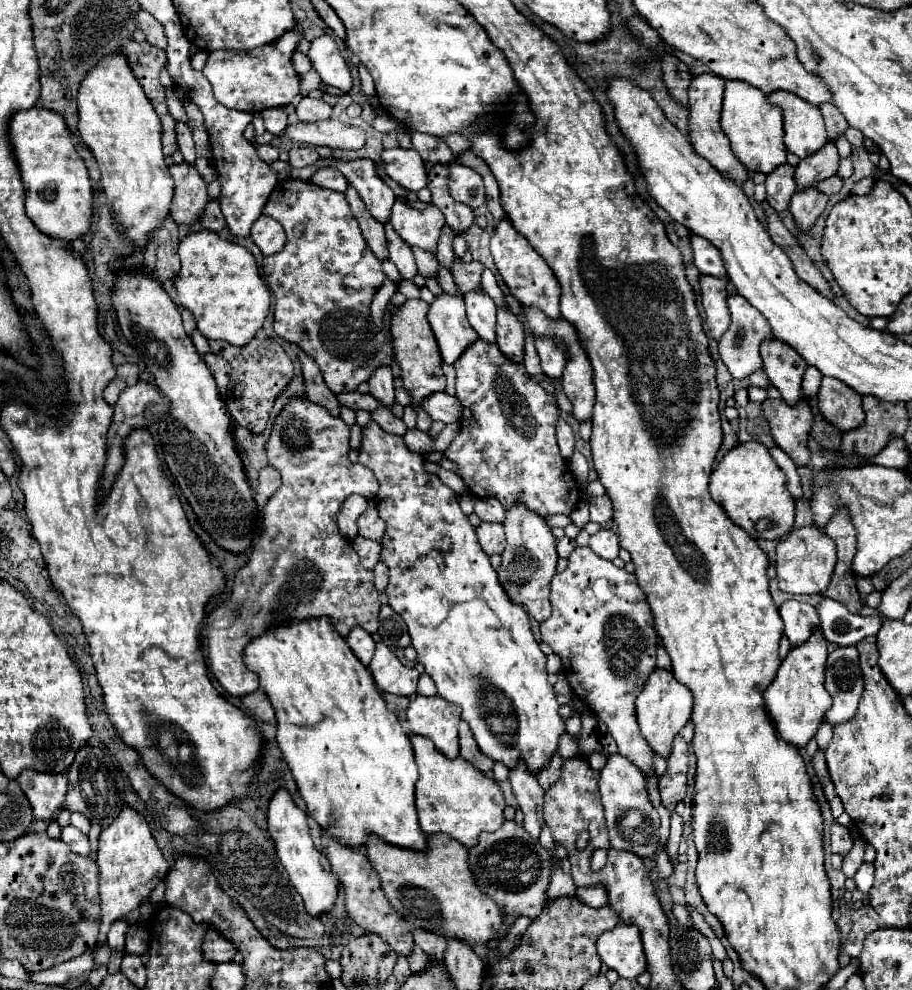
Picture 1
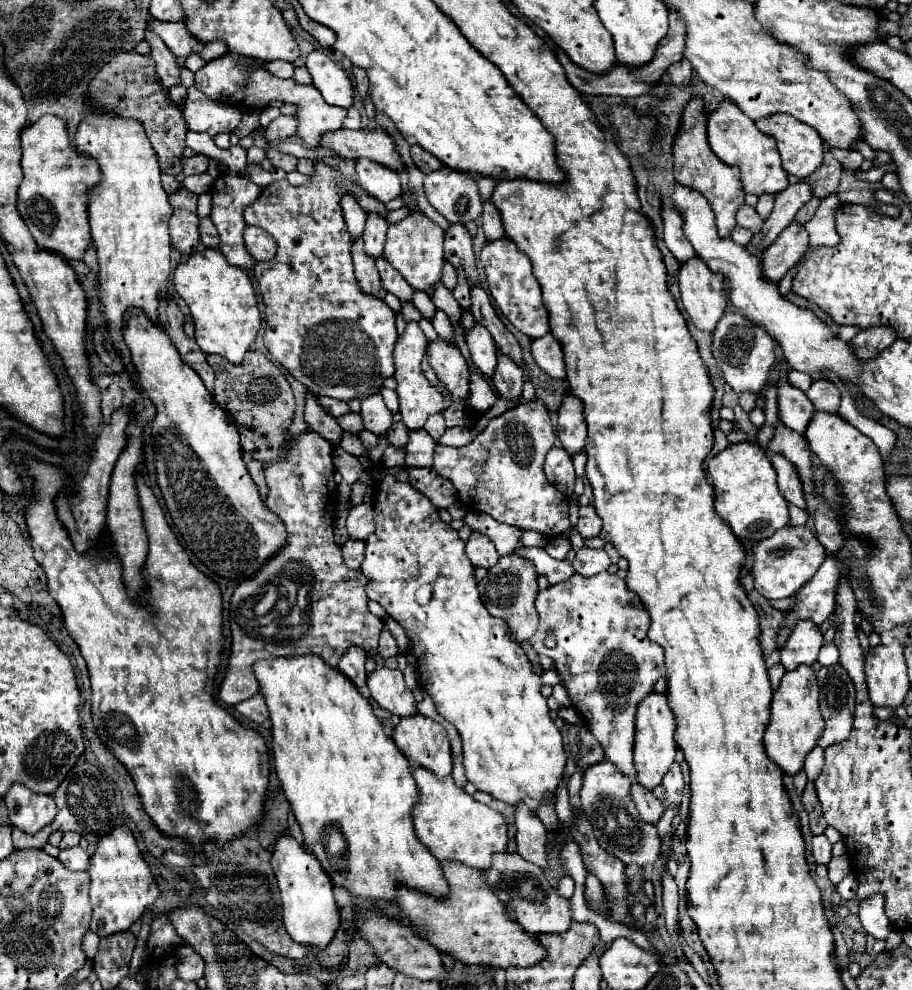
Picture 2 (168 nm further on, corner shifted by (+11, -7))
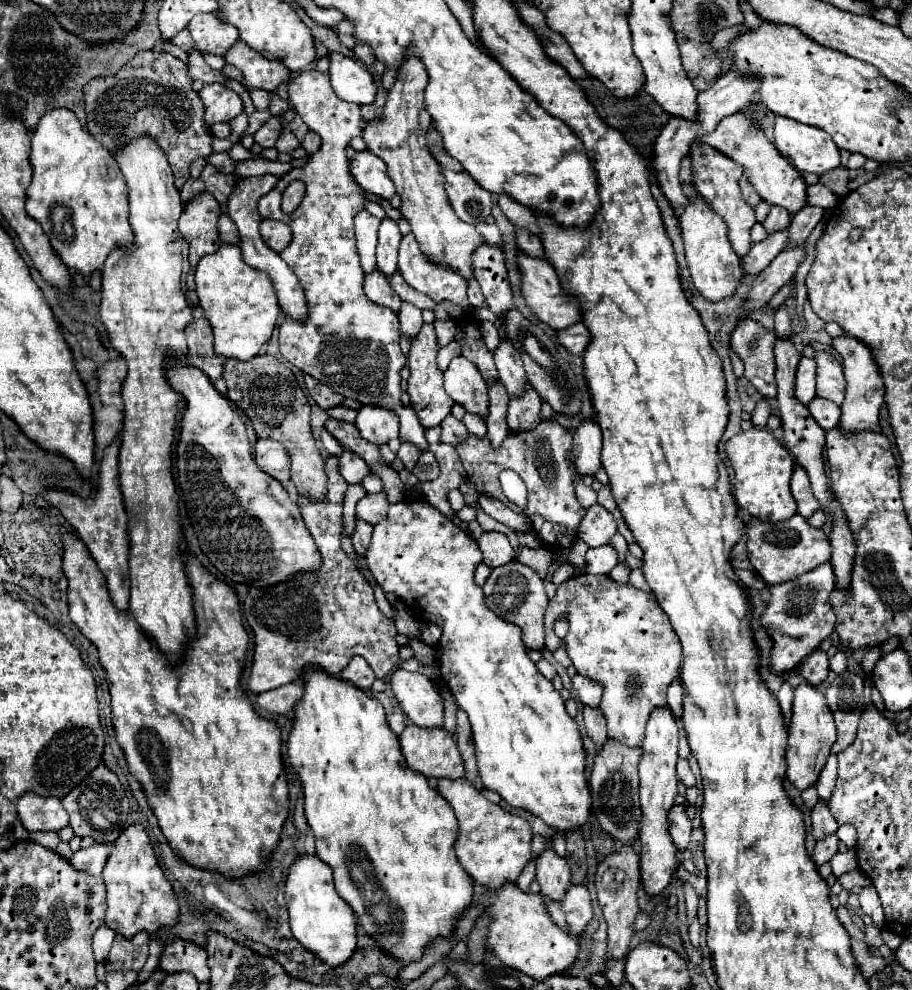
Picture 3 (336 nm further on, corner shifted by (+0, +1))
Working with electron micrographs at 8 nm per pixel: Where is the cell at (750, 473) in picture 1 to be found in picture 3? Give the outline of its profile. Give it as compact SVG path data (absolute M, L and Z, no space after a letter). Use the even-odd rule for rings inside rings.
M750 428L726 442L726 456L734 470L734 498L736 504L762 522L782 522L796 514L794 498L790 494L790 476L794 456L788 448L766 428Z

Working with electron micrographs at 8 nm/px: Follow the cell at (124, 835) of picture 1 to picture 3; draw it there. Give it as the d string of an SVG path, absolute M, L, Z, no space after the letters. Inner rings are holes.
M142 824L128 826L112 844L112 852L106 860L102 880L108 892L108 912L106 926L126 938L140 930L154 934L158 928L174 926L178 918L178 900L166 880L162 868L158 866L154 848Z

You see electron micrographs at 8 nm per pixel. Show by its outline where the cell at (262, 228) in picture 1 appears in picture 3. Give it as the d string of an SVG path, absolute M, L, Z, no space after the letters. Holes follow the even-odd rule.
M262 220L260 222L260 234L262 234L264 242L274 252L282 252L292 240L292 230L284 222L278 222L278 220Z

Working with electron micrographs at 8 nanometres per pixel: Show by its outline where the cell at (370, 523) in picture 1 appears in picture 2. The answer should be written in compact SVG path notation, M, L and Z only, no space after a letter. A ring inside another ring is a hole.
M359 504L353 506L347 518L347 532L355 540L367 540L367 536L375 530L373 522L373 506L371 504Z

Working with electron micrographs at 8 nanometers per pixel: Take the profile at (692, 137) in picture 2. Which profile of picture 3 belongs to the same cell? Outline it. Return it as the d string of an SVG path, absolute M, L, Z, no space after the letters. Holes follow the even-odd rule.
M696 144L694 148L690 148L690 162L692 162L692 186L694 190L708 200L708 204L712 206L714 212L718 212L722 216L722 220L728 226L728 240L734 248L734 252L738 256L744 256L752 242L750 242L750 228L756 224L756 216L754 210L744 202L738 180L744 172L742 166L738 166L734 160L730 160L728 156L724 156L722 152L718 152L716 148L708 146L708 144Z

